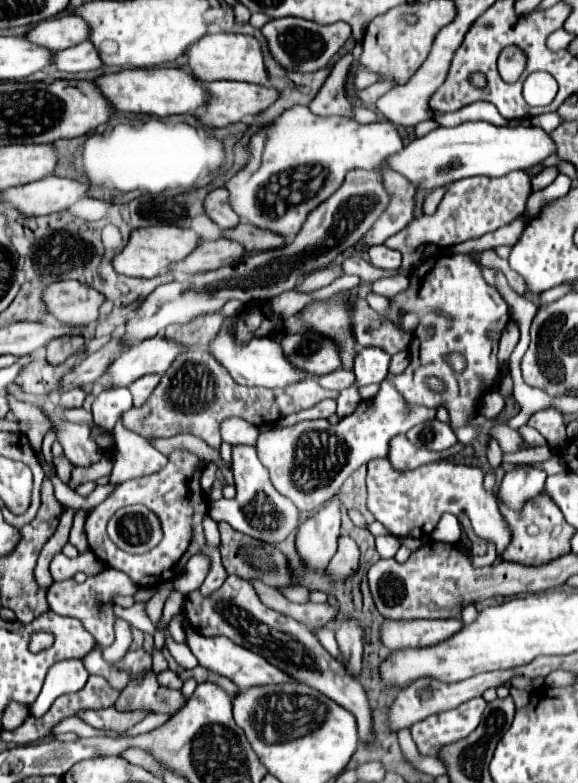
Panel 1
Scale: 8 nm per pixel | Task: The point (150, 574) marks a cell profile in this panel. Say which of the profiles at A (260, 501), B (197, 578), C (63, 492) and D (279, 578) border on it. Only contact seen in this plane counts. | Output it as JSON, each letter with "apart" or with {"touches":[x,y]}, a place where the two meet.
{"A":{"touches":[208,508]},"B":{"touches":[209,567]},"C":{"touches":[103,500]},"D":{"touches":[221,561]}}

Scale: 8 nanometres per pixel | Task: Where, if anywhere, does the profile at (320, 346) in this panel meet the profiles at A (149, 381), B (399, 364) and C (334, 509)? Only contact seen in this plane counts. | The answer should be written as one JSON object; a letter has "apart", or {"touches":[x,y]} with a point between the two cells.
{"A":"apart","B":"apart","C":"apart"}

